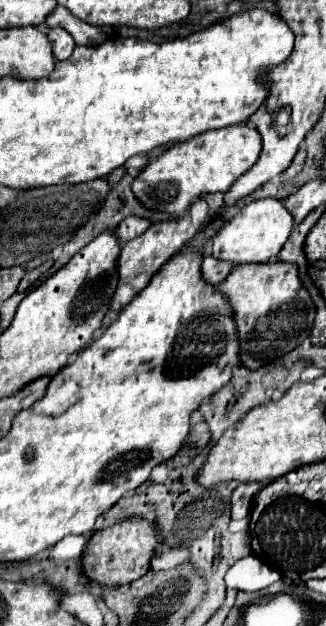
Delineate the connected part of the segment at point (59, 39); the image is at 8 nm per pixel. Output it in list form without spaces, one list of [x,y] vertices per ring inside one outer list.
[[[51,28],[49,42],[53,46],[55,60],[69,60],[69,56],[73,54],[73,48],[75,48],[71,34],[67,34],[63,28]]]

